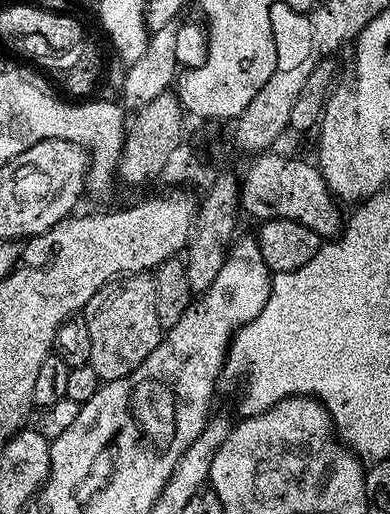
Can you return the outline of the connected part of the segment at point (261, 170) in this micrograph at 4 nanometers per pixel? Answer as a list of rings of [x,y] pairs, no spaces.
[[[269,150],[263,154],[257,155],[248,164],[248,169],[244,172],[244,180],[240,184],[240,202],[243,211],[248,211],[250,215],[256,219],[256,222],[266,220],[289,220],[290,222],[302,222],[302,226],[310,226],[310,230],[314,230],[314,234],[318,234],[322,238],[335,238],[342,231],[342,216],[340,220],[340,212],[338,201],[333,196],[332,191],[326,186],[326,182],[320,174],[320,169],[315,163],[304,160],[291,160],[288,156],[279,156],[276,150]]]

